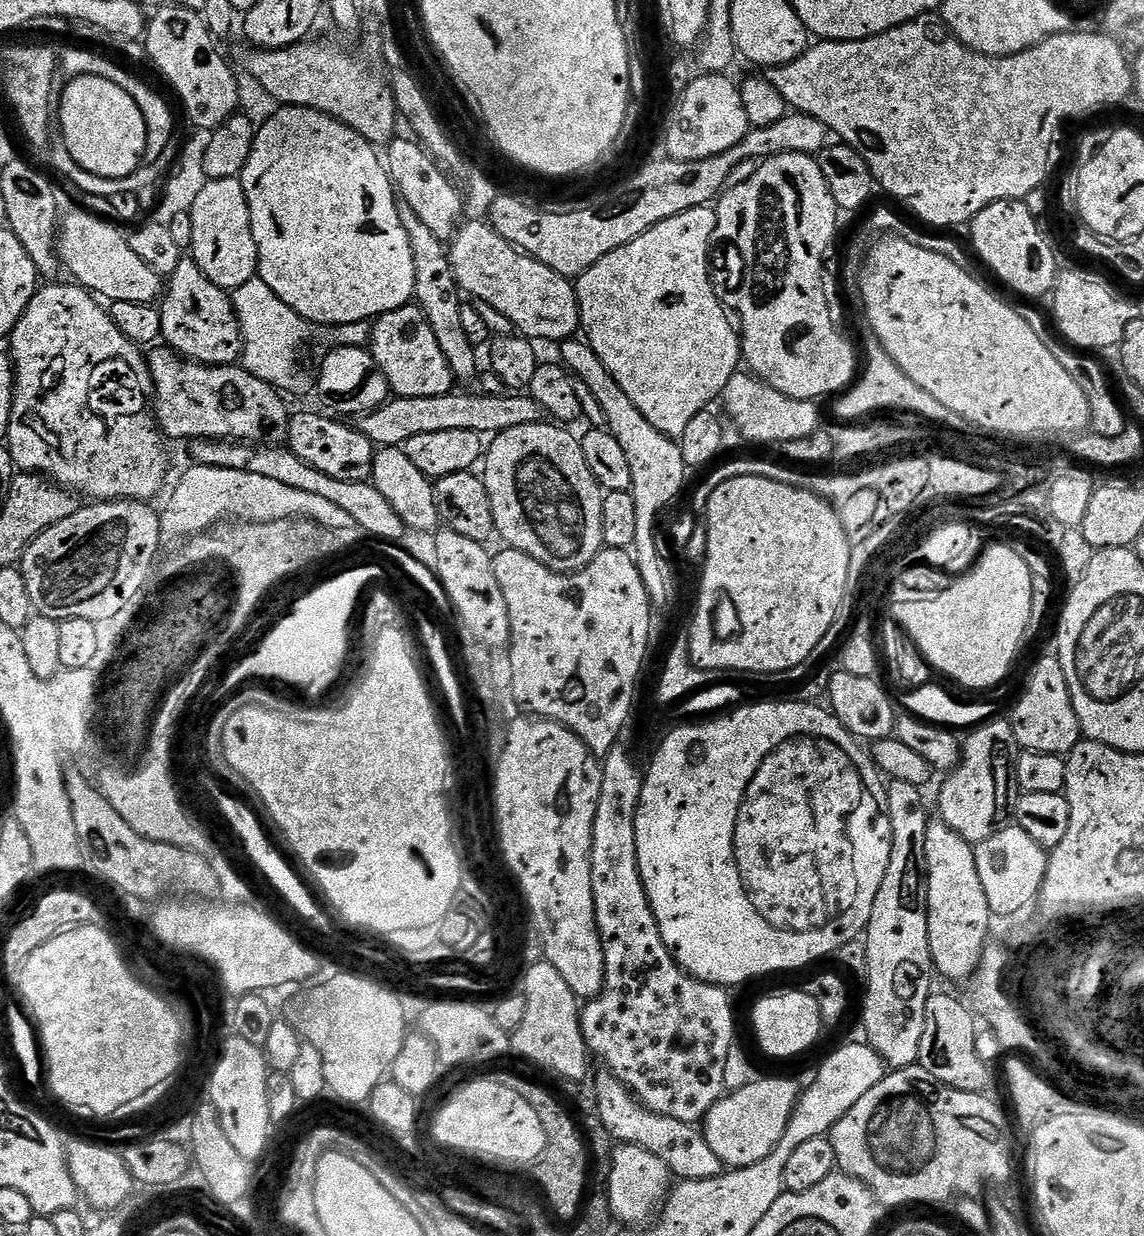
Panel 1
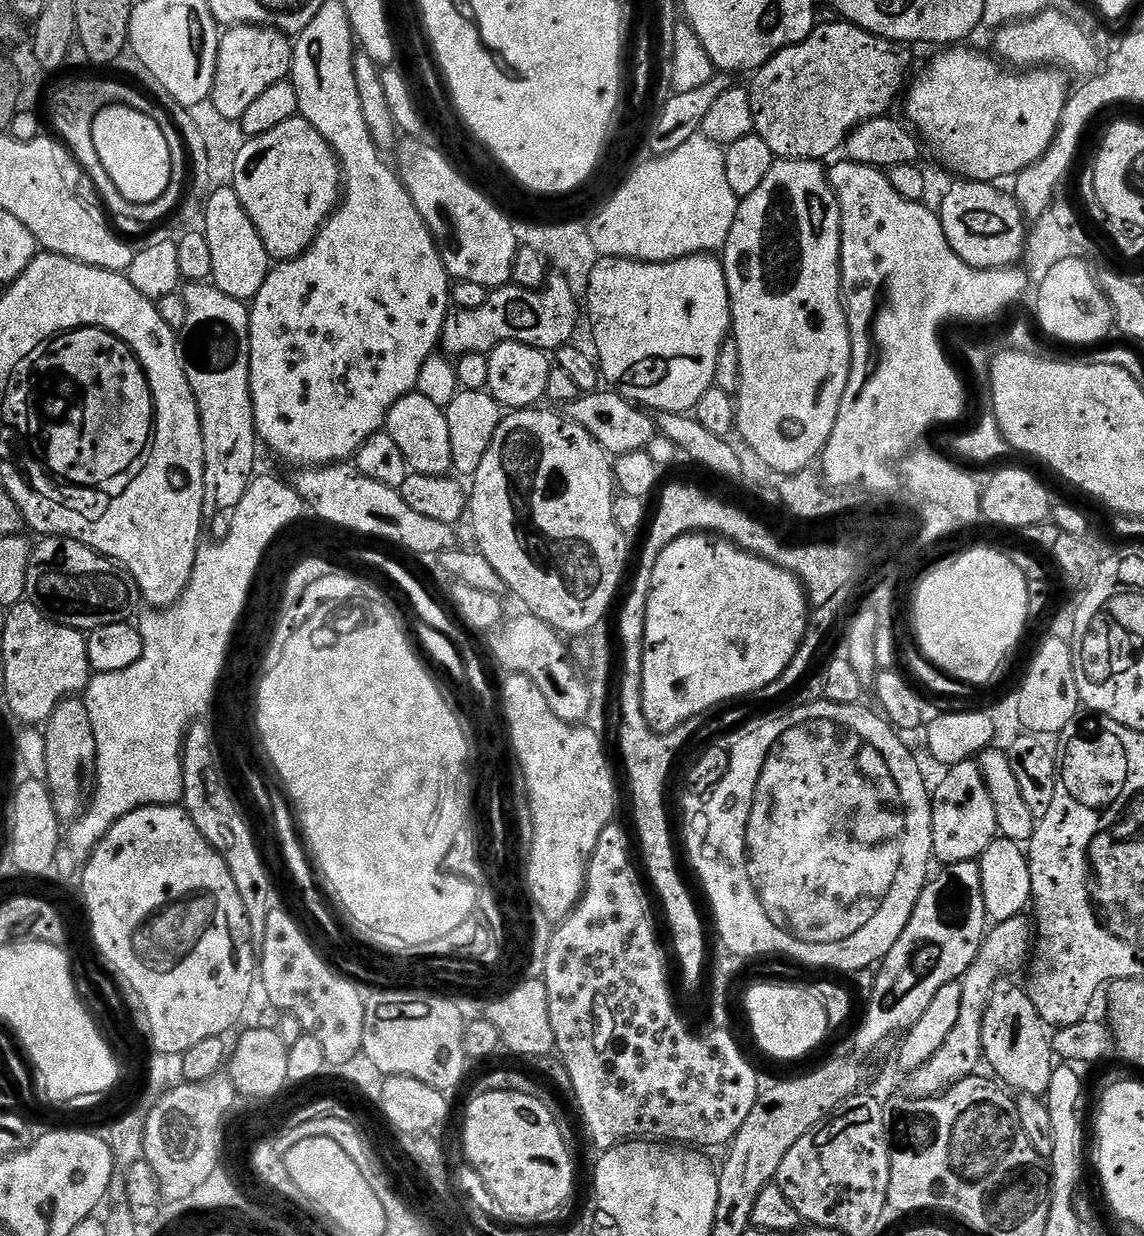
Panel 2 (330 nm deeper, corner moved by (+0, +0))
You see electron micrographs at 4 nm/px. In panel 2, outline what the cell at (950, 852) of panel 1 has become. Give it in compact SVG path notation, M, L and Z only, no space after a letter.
M997 987L992 993L982 1022L984 1060L987 1067L989 1064L996 1071L995 1079L1013 1093L1028 1098L1047 1097L1054 1067L1049 1029L1023 987L1004 987Z

